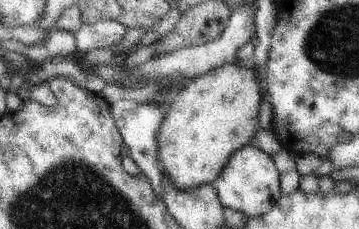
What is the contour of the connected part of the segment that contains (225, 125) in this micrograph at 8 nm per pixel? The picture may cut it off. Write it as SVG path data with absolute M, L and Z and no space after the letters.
M243 61L242 64L225 64L196 77L177 95L176 101L167 106L165 119L157 133L158 164L161 173L179 189L191 189L213 183L231 156L249 144L259 130L259 105L264 94L268 95L262 84L263 71L255 69L251 61Z

